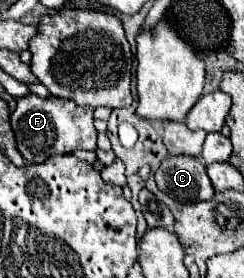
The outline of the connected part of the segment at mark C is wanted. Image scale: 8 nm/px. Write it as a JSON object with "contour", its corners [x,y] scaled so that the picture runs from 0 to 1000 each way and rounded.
{"contour":[[[775,558],[676,565],[635,615],[635,651],[676,701],[734,730],[848,723],[881,694],[824,572]]]}

